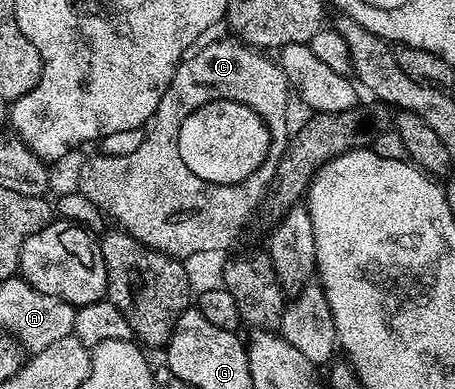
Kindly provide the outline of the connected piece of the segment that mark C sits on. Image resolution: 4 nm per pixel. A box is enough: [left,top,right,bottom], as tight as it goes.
[154,38,291,136]

